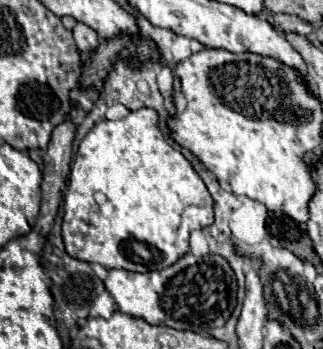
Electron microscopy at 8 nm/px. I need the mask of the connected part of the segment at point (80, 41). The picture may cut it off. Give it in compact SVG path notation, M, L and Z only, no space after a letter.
M77 22L73 26L73 38L75 38L75 44L81 52L93 52L97 46L99 46L99 36L93 28L89 28L87 24L83 22Z

